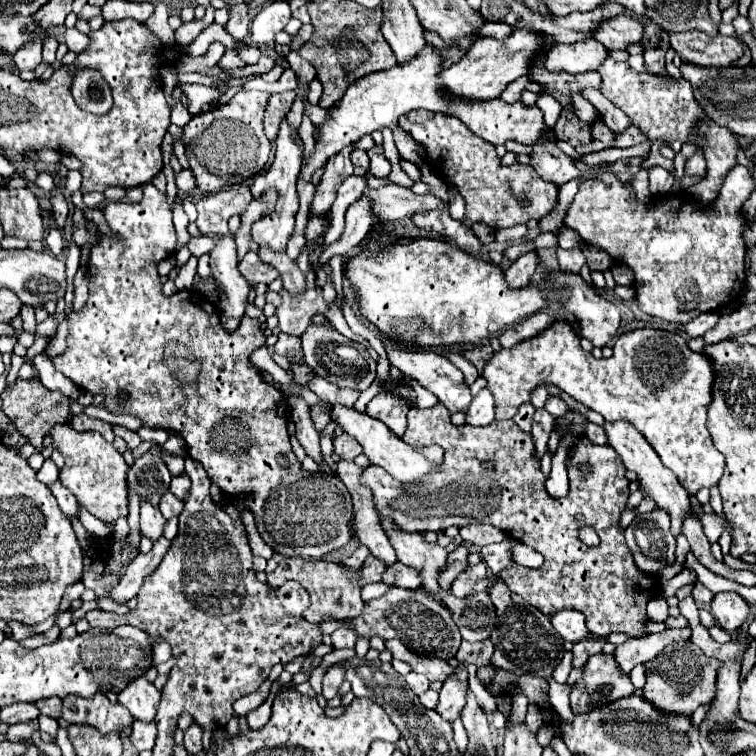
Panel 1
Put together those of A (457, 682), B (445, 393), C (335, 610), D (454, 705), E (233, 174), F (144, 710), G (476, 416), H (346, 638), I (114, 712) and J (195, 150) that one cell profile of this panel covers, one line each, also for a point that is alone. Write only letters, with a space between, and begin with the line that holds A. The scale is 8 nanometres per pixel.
A D
B
C
E J
F
G
H
I

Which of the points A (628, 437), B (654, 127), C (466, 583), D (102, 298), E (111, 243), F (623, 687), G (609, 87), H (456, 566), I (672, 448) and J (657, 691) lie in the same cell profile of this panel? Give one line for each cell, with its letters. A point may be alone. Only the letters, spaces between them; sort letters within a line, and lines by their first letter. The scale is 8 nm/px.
A
B G
C
D E
F
H
I
J

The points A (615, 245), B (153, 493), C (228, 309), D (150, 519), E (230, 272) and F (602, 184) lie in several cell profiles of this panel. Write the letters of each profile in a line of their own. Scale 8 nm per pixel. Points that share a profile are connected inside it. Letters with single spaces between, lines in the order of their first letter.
A F
B
C E
D

